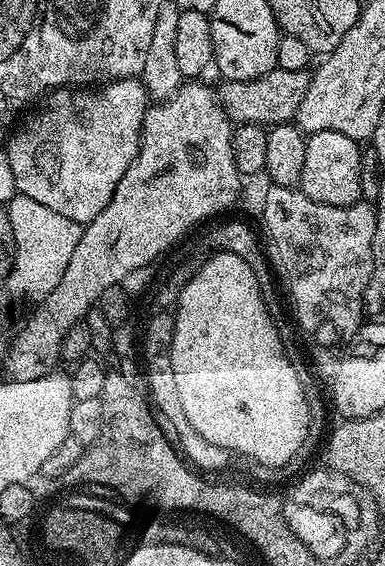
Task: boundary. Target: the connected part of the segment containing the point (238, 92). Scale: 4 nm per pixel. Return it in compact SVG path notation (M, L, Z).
M278 67L252 81L224 80L223 86L217 89L219 106L235 125L285 125L294 122L301 99L305 99L305 91L309 91L310 82L311 73L307 69L285 71Z

